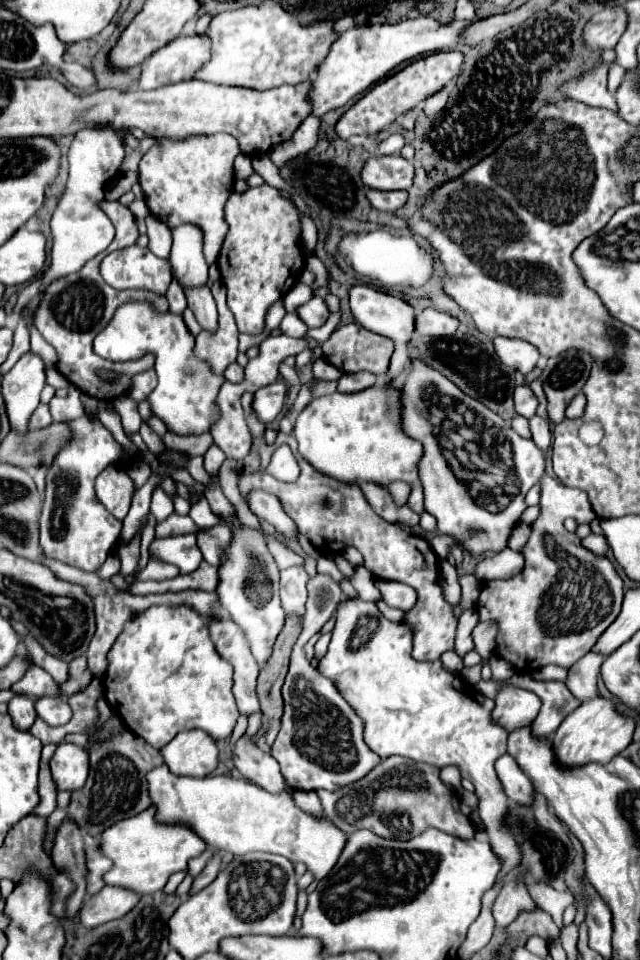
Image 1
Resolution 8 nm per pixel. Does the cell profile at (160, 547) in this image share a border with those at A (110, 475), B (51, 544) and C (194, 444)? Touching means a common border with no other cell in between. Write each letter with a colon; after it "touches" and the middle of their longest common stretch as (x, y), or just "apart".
A: apart
B: apart
C: apart

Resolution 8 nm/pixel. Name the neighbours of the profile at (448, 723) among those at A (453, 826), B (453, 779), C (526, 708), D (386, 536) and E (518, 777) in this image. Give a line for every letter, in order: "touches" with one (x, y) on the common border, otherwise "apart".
A: touches (412, 759)
B: touches (455, 768)
C: touches (497, 721)
D: touches (411, 646)
E: touches (498, 778)

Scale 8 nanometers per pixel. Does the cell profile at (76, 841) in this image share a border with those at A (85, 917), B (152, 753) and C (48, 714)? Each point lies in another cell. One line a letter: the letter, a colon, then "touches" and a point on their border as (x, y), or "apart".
A: touches (80, 907)
B: touches (76, 826)
C: apart

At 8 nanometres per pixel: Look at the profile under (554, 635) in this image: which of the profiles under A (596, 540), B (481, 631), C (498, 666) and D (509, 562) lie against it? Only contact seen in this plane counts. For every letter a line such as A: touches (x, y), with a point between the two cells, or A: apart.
A: touches (590, 549)
B: touches (496, 631)
C: touches (506, 661)
D: touches (513, 575)

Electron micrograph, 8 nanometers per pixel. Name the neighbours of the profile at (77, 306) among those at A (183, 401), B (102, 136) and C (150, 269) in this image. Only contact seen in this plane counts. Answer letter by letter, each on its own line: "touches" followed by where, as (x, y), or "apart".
A: touches (110, 321)
B: touches (75, 271)
C: touches (123, 289)

